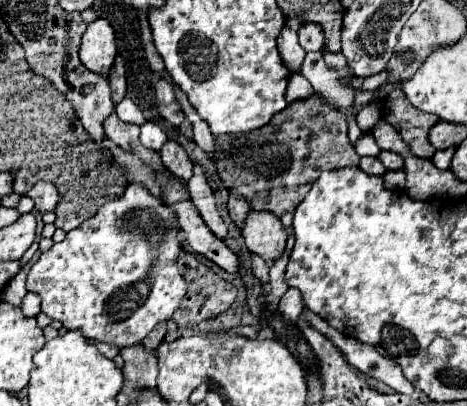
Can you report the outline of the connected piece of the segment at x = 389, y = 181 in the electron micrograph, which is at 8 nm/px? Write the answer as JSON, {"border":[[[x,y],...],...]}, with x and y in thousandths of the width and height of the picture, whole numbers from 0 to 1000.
{"border":[[[831,419],[822,429],[822,463],[827,468],[861,468],[865,463],[865,448],[869,448],[865,419],[848,419],[848,424]]]}

